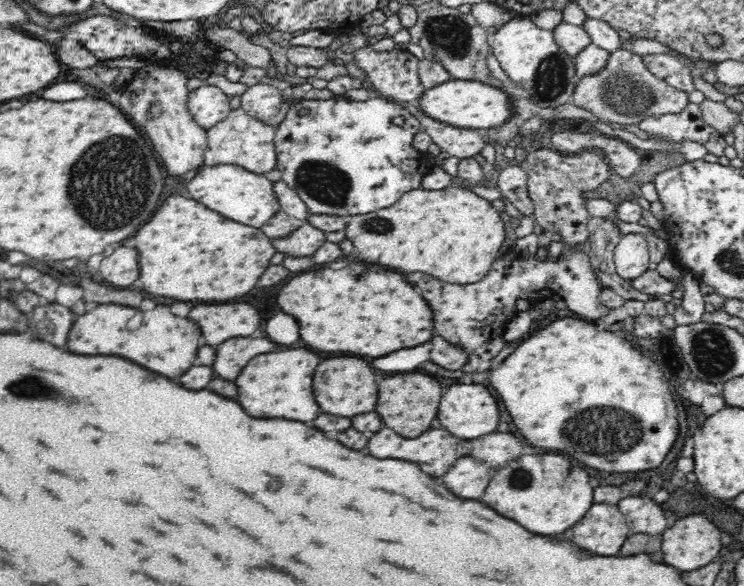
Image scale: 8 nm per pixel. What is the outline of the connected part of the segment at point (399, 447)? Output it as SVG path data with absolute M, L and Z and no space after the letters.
M382 428L380 432L376 432L370 442L368 442L368 452L376 458L402 458L402 460L410 460L416 462L426 474L430 476L444 476L446 470L454 464L454 460L458 450L458 438L454 438L448 430L438 428L438 430L428 430L418 438L402 438L398 436L394 430L390 428Z

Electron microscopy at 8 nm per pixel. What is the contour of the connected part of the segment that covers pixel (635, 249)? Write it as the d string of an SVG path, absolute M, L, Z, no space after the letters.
M623 234L613 252L618 276L628 282L639 278L648 270L649 256L650 251L646 235Z

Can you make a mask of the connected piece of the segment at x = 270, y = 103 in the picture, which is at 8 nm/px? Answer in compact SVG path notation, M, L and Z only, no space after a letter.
M255 84L237 97L235 103L241 106L250 116L266 122L276 115L282 106L281 92L269 84Z

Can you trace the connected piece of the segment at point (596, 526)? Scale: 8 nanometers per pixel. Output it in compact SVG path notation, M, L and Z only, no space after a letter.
M594 504L586 516L562 534L576 546L594 554L614 556L628 538L628 524L618 506Z

